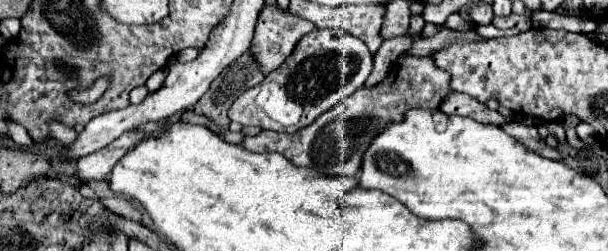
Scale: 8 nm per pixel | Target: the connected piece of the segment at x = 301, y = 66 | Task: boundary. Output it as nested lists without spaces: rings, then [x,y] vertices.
[[[315,29],[315,33],[305,35],[297,43],[293,53],[287,57],[287,61],[281,67],[277,67],[271,75],[265,77],[265,81],[273,81],[273,83],[281,85],[291,99],[295,99],[297,103],[303,105],[305,113],[303,113],[301,121],[289,129],[279,129],[281,125],[269,125],[269,123],[261,123],[261,121],[257,121],[257,123],[263,125],[265,129],[295,133],[297,129],[313,123],[321,113],[331,109],[337,101],[341,101],[343,97],[361,89],[365,85],[371,69],[373,69],[373,55],[367,49],[367,45],[363,45],[363,41],[359,41],[357,37],[353,37],[347,31]]]

